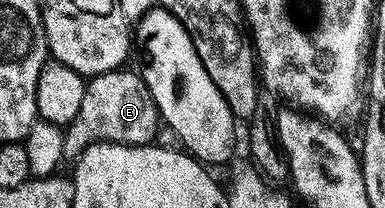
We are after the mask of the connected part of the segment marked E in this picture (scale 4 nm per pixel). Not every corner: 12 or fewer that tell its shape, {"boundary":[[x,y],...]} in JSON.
{"boundary":[[135,71],[87,81],[64,159],[91,144],[153,143],[162,128]]}

